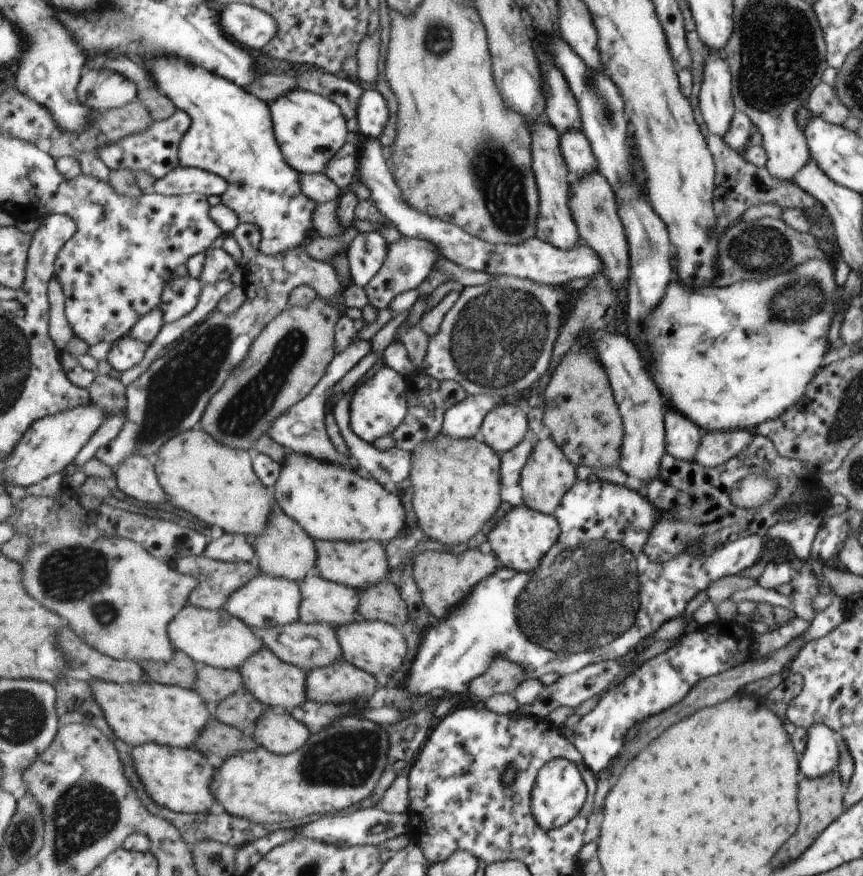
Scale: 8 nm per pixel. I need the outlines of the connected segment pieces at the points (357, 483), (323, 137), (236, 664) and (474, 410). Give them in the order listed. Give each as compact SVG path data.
M289 452L283 464L282 476L275 486L274 498L280 507L297 521L315 541L366 541L373 540L387 545L405 531L405 508L401 498L388 492L380 482L365 475L358 467L323 462L318 458Z
M297 86L270 103L270 107L286 161L301 174L323 173L338 150L352 138L342 108L322 94Z
M190 602L170 622L169 634L176 652L183 651L198 665L211 665L222 669L238 669L259 649L265 647L254 630L225 607L204 609Z
M490 394L469 395L463 402L452 406L444 416L444 425L442 432L447 436L455 437L458 439L466 439L471 437L480 437L479 432L482 428L484 418L497 408L499 405L511 401L503 399L502 397L495 397Z

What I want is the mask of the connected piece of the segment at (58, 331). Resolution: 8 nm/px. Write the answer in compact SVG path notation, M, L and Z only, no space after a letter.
M56 276L51 279L49 297L50 335L62 352L75 334L66 315L66 294Z

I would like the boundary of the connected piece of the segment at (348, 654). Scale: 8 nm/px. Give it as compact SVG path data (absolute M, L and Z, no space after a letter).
M359 618L350 625L341 625L336 629L344 652L343 658L358 666L361 670L365 669L372 675L377 674L377 672L391 674L393 670L399 668L401 660L407 654L407 642L405 642L403 634L400 633L398 627L393 626L391 623Z

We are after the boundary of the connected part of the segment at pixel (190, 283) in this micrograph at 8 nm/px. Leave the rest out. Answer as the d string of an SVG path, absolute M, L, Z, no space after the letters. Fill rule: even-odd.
M191 274L174 277L162 294L159 308L164 312L164 321L172 323L187 316L197 306L203 282Z

